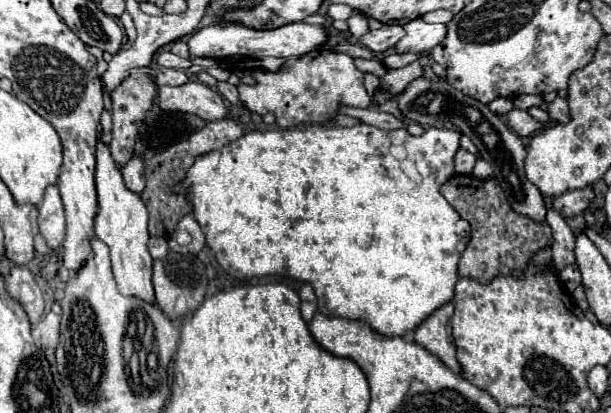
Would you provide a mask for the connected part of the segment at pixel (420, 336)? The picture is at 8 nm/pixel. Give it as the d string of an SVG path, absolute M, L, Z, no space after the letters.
M453 301L439 307L435 313L431 313L417 329L415 329L415 341L437 355L451 371L461 373L461 367L455 359L455 343L451 337L451 325L449 319L453 315L455 307Z

